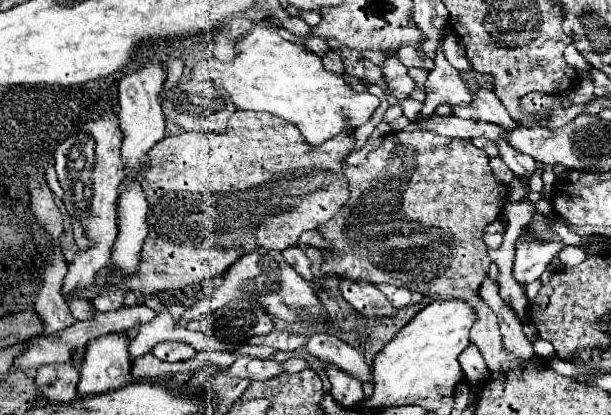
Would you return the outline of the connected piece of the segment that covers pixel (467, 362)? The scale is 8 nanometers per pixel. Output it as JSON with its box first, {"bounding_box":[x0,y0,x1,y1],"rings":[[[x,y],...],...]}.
{"bounding_box":[460,344,490,388],"rings":[[[470,344],[460,354],[460,366],[462,366],[462,370],[464,370],[464,374],[466,374],[466,378],[468,378],[468,382],[470,382],[472,388],[478,386],[480,382],[488,380],[488,376],[490,376],[490,370],[484,364],[484,358],[482,358],[480,350],[474,344]]]}

